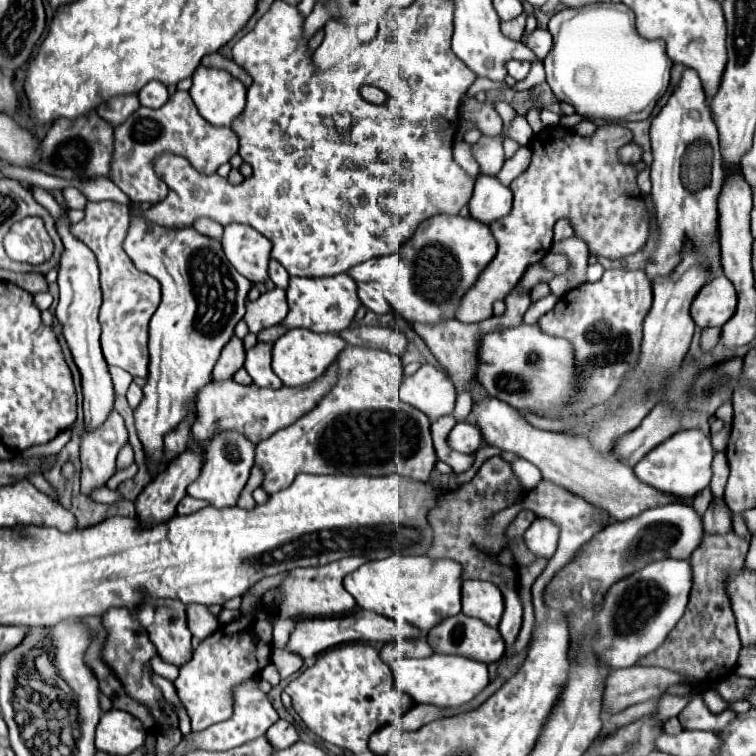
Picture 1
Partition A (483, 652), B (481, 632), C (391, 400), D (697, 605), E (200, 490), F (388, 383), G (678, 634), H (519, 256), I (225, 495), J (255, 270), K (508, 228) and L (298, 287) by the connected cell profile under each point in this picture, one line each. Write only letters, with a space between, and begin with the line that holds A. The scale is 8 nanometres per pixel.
A B
C F
D G
E I
H K
J
L

